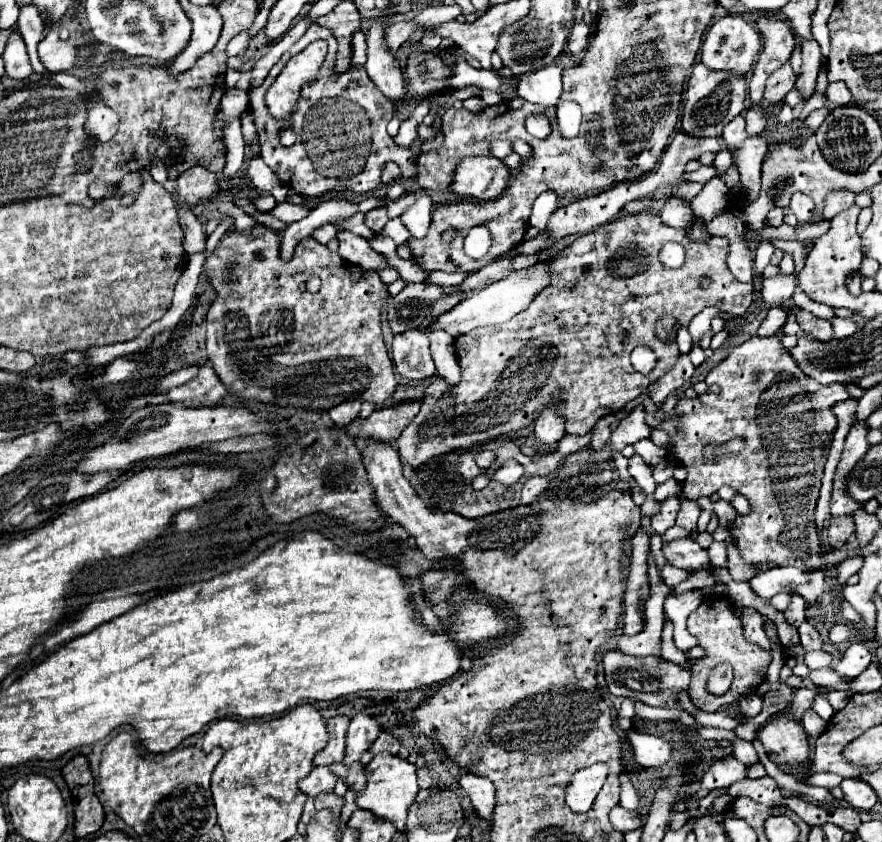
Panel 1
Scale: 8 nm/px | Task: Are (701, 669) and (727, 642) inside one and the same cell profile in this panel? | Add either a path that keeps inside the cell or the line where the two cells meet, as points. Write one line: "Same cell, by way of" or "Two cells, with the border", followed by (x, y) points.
Same cell, by way of (717, 659)

